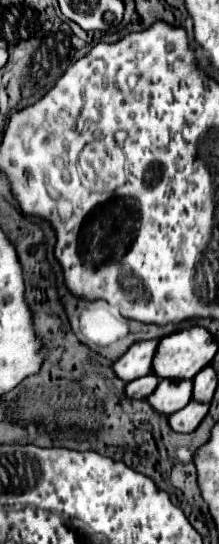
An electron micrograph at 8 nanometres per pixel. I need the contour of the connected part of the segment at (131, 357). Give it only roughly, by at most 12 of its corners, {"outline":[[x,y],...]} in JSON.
{"outline":[[158,340],[134,344],[112,368],[124,382],[150,374]]}

